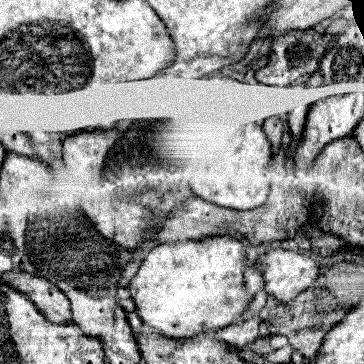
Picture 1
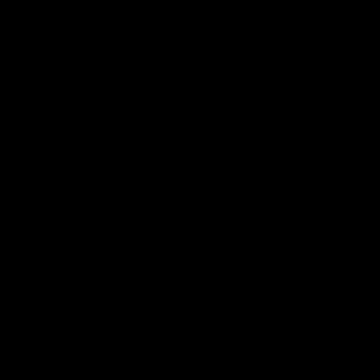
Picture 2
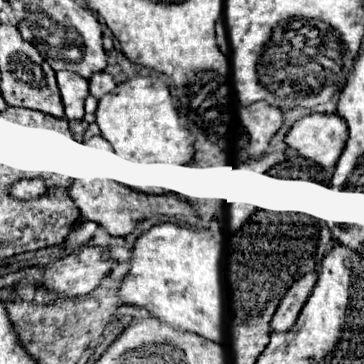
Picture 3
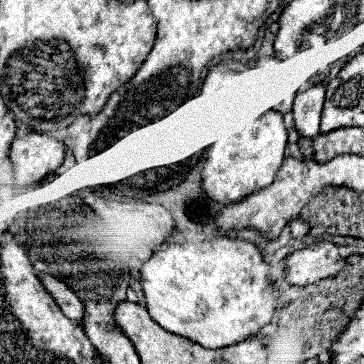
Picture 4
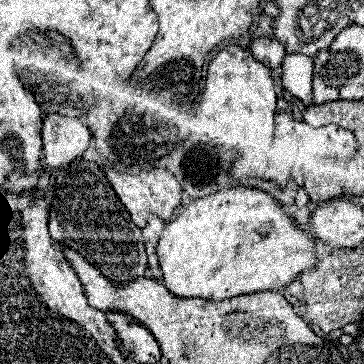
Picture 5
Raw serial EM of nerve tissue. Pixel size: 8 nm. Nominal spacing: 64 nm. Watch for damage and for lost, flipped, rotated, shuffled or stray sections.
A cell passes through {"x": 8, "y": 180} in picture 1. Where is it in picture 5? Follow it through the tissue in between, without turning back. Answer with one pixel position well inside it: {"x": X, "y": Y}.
{"x": 63, "y": 139}

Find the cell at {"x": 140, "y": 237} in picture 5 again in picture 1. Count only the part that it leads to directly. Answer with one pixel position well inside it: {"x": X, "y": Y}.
{"x": 66, "y": 251}

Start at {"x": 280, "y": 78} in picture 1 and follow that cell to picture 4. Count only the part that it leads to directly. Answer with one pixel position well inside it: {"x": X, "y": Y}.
{"x": 323, "y": 24}

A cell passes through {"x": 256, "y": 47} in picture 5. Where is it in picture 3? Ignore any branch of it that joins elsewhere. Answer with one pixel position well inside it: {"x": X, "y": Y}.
{"x": 98, "y": 86}

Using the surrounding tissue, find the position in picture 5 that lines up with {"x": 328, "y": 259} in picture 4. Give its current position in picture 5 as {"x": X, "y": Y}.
{"x": 347, "y": 223}

